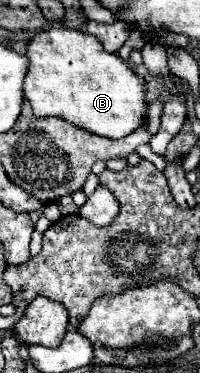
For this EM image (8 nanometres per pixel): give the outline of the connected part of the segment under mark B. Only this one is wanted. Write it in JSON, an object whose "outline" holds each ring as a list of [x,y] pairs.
{"outline":[[[56,26],[48,32],[38,32],[28,44],[26,56],[30,60],[30,70],[24,80],[24,96],[32,104],[36,116],[58,116],[78,128],[104,138],[124,138],[146,124],[146,86],[138,80],[128,62],[124,62],[118,54],[104,52],[96,36],[82,34],[66,26]]]}

